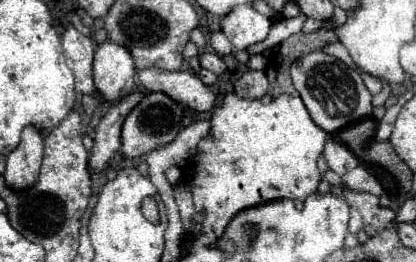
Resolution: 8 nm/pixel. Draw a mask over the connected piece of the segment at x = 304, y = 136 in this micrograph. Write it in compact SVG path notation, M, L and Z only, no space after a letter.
M226 92L222 102L212 110L210 132L200 140L196 148L196 166L190 174L190 190L194 194L194 206L198 216L208 216L208 220L212 220L212 232L216 232L216 236L222 236L224 228L228 228L234 216L248 208L278 198L288 198L296 204L296 208L302 208L306 196L316 192L322 180L316 160L322 154L324 142L326 132L310 120L298 96L282 94L266 104L262 100L240 98L236 92Z

